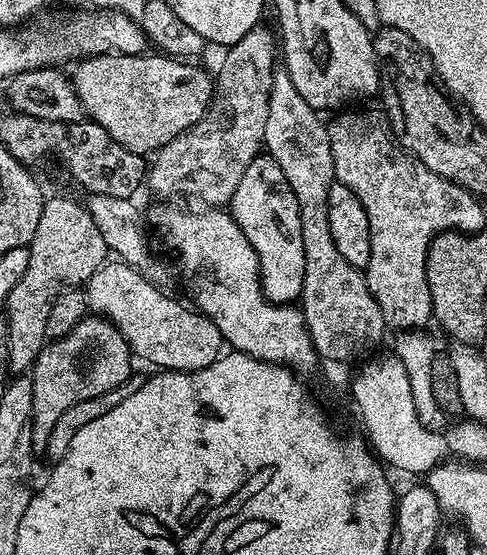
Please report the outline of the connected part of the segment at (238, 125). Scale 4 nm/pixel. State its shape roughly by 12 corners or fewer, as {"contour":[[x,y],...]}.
{"contour":[[278,43],[223,52],[214,98],[155,152],[146,187],[231,204],[261,154]]}

